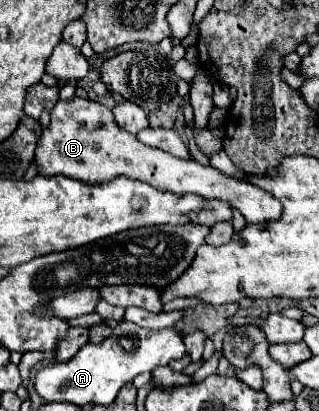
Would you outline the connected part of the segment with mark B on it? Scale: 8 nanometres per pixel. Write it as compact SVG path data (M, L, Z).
M71 98L57 102L51 110L51 124L41 132L35 148L35 166L41 176L67 176L85 184L105 184L117 176L135 178L151 184L157 190L177 196L197 194L205 200L221 200L239 210L249 224L267 222L267 218L281 216L281 204L273 196L265 194L257 186L239 178L227 178L211 166L203 166L197 160L175 158L163 150L141 144L133 134L121 130L113 122L113 114L103 104L83 98Z

